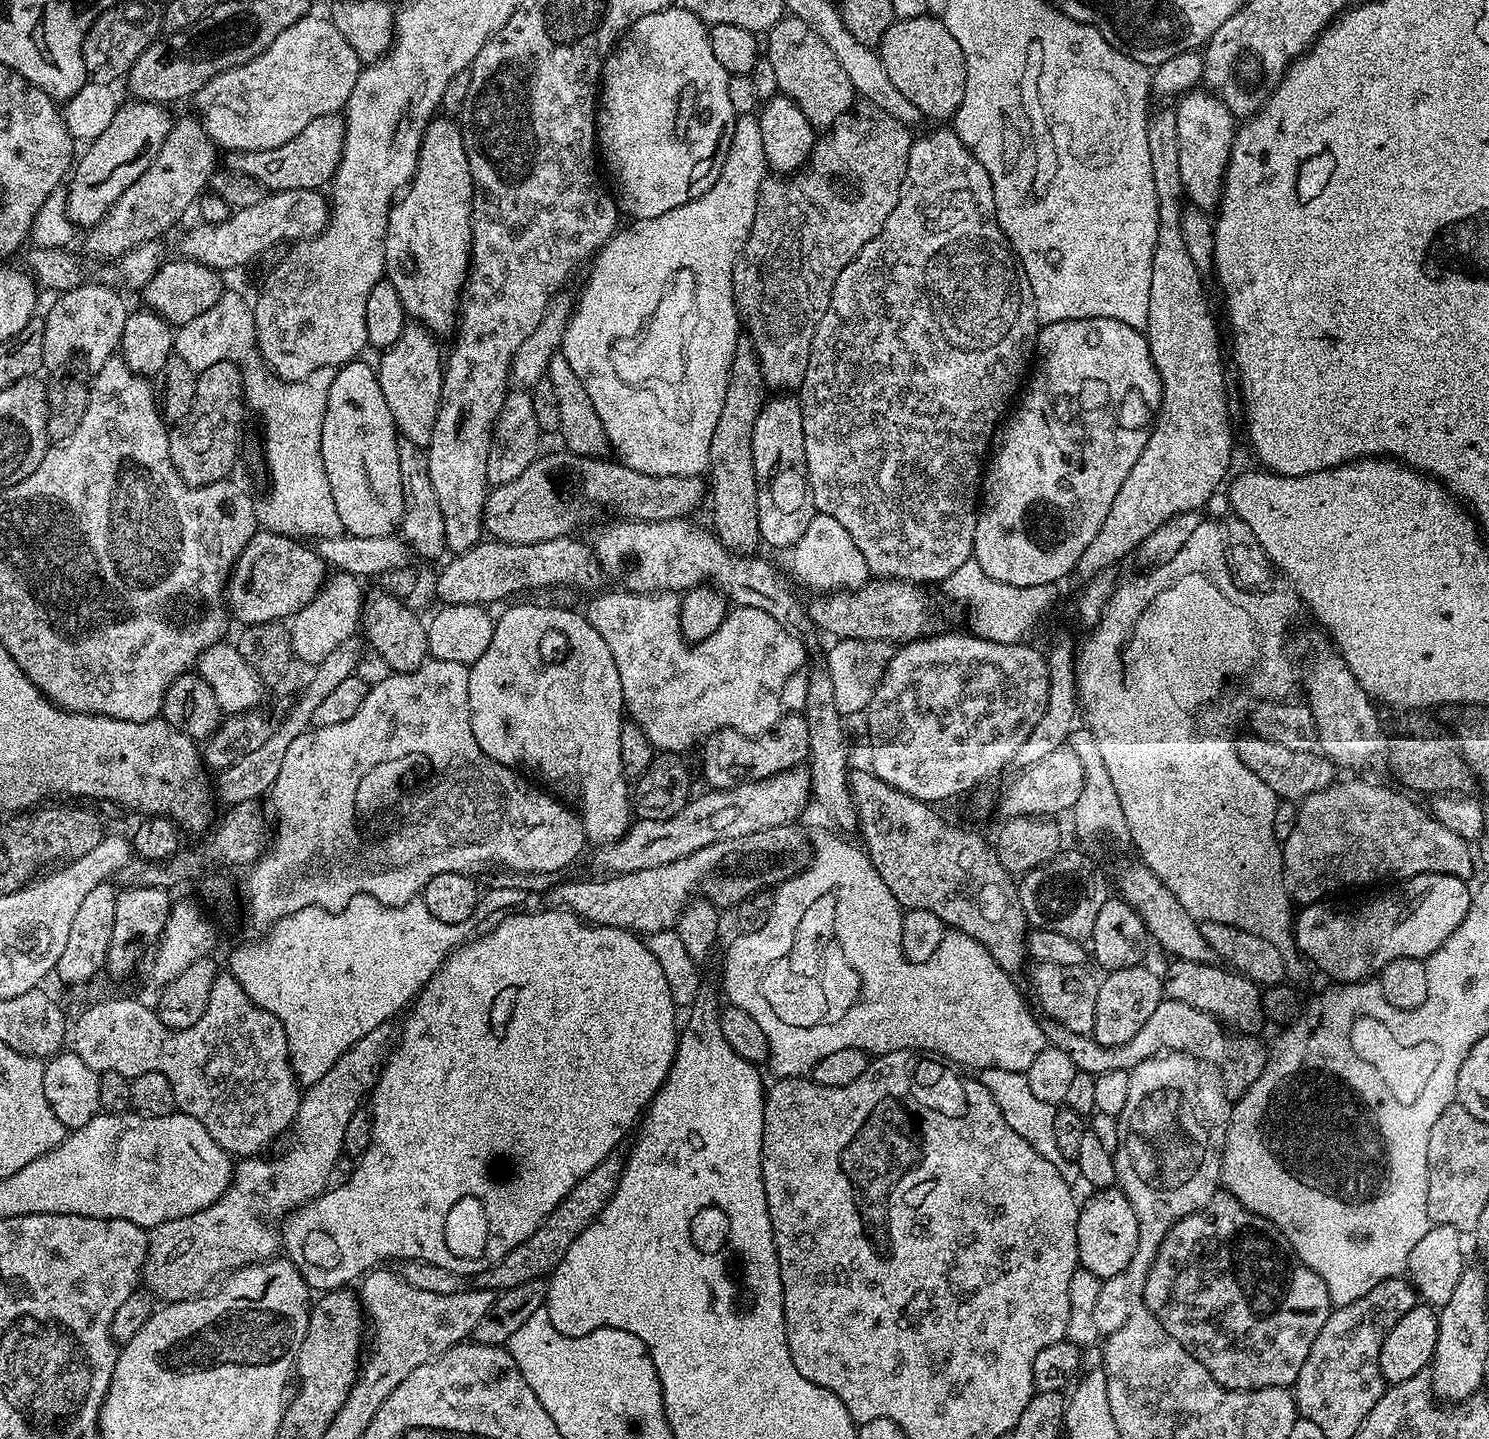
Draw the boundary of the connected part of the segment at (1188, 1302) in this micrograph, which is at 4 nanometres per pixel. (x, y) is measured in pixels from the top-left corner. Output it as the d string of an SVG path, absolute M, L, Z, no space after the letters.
M1227 1190L1213 1191L1211 1200L1203 1208L1188 1216L1179 1217L1165 1232L1168 1233L1165 1234L1164 1241L1161 1242L1160 1249L1157 1250L1156 1257L1153 1258L1152 1265L1144 1276L1143 1307L1152 1312L1154 1318L1158 1318L1158 1322L1162 1322L1170 1338L1177 1340L1194 1359L1202 1362L1202 1366L1206 1366L1208 1373L1222 1387L1251 1390L1253 1388L1288 1388L1295 1385L1298 1374L1302 1370L1302 1362L1306 1362L1306 1354L1310 1354L1310 1346L1314 1338L1318 1338L1318 1330L1322 1330L1329 1312L1334 1307L1323 1278L1313 1268L1308 1268L1301 1262L1293 1262L1287 1251L1280 1252L1279 1246L1276 1245L1276 1240L1278 1241L1276 1227L1265 1216L1251 1212L1237 1196Z

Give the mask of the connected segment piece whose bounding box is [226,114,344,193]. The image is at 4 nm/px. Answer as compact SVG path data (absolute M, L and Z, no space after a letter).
M340 114L314 118L290 142L274 150L254 150L253 152L228 152L227 167L235 173L246 175L256 181L269 193L286 190L320 190L331 181L338 162L342 158L344 145L344 117Z

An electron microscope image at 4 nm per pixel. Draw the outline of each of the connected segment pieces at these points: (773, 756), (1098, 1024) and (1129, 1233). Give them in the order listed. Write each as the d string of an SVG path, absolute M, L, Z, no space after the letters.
M788 712L774 727L757 736L746 736L729 728L720 728L705 737L703 748L702 772L707 782L716 790L725 790L745 776L760 779L801 765L808 757L809 726L801 713Z
M1147 963L1131 964L1125 968L1113 968L1103 973L1104 977L1099 977L1096 986L1096 997L1094 998L1094 1026L1091 1035L1101 1047L1116 1046L1118 1044L1129 1043L1133 1036L1140 1029L1141 1022L1152 1013L1153 1006L1159 1000L1165 999L1162 980L1159 975L1155 976L1146 966Z
M1119 1187L1096 1190L1091 1194L1093 1196L1081 1208L1079 1205L1074 1216L1076 1259L1079 1267L1090 1270L1095 1276L1107 1278L1121 1275L1136 1252L1136 1239L1142 1236L1140 1222Z

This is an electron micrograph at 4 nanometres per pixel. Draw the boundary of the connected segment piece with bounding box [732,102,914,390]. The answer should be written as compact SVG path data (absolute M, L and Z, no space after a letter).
M867 102L857 103L855 107L845 112L831 128L827 129L817 139L812 146L811 154L808 155L808 159L804 162L803 168L791 174L769 175L760 184L758 198L756 199L754 226L750 230L748 241L745 242L744 248L740 252L740 257L736 259L736 264L732 267L732 296L736 300L736 311L742 321L743 331L745 333L748 331L749 337L747 339L756 354L757 362L761 368L761 376L769 389L796 390L799 389L804 380L810 350L812 349L812 339L816 333L818 322L830 302L838 274L842 274L844 267L860 253L862 246L866 246L866 242L870 242L884 229L886 218L890 218L894 206L898 206L898 198L900 197L902 182L908 165L910 146L914 139L913 133L908 132L911 132L909 125L898 122L898 118L886 114L886 110Z

